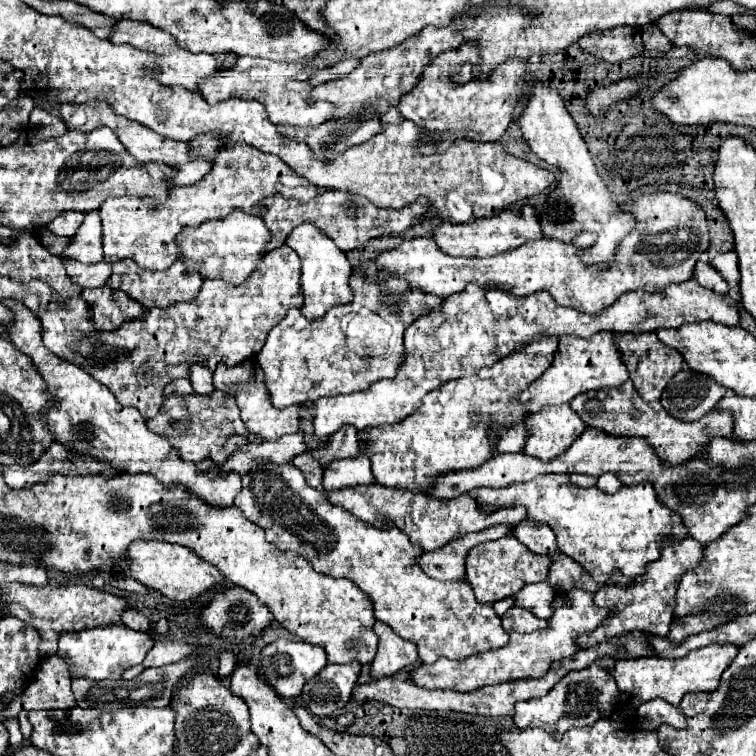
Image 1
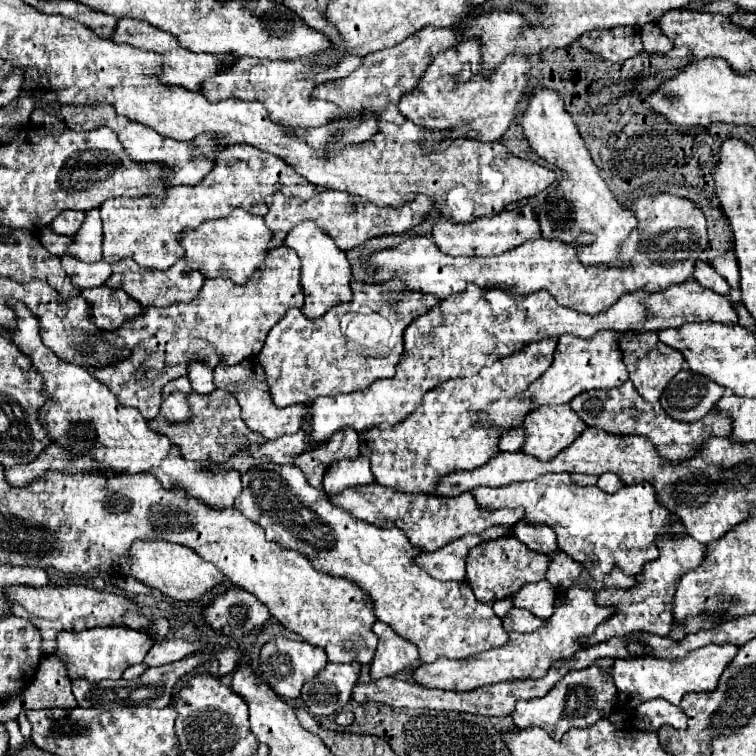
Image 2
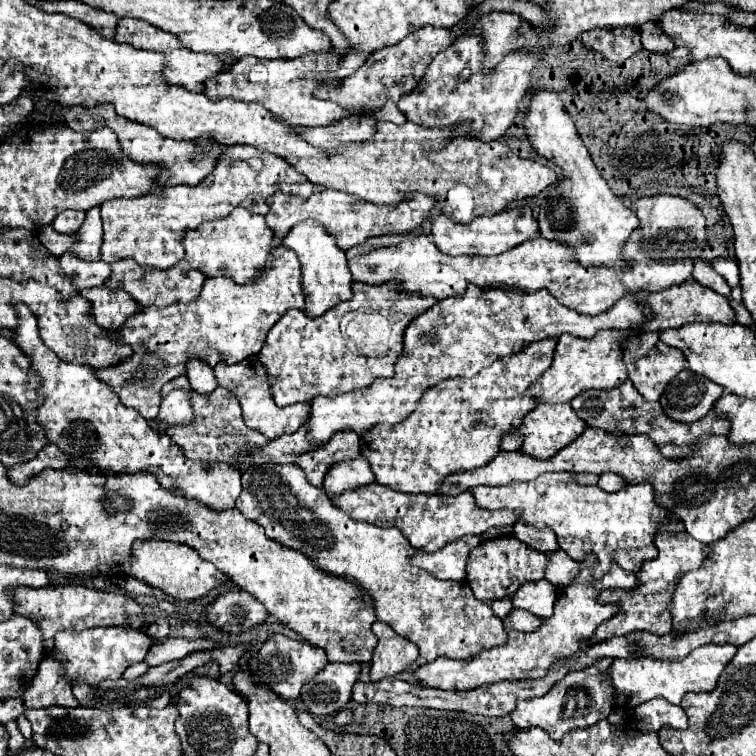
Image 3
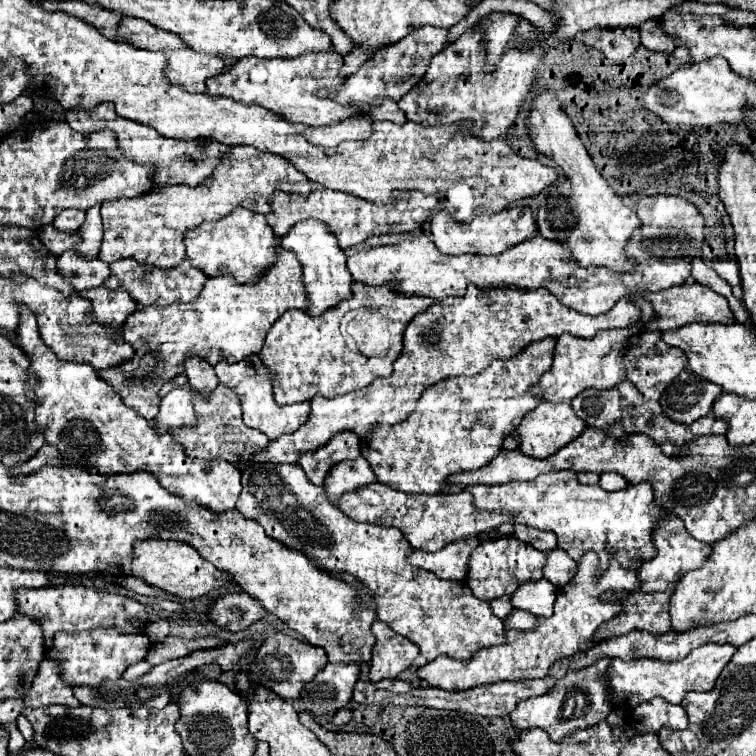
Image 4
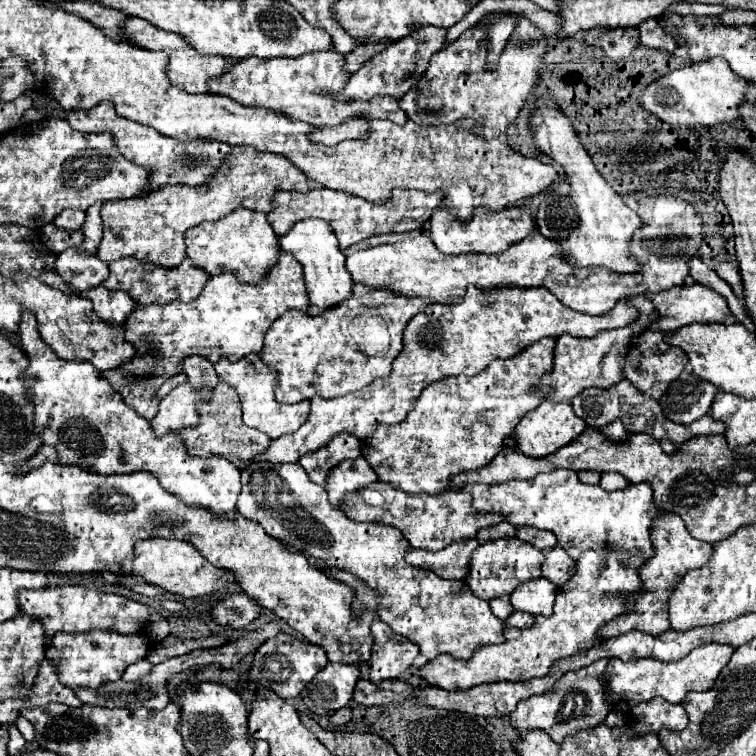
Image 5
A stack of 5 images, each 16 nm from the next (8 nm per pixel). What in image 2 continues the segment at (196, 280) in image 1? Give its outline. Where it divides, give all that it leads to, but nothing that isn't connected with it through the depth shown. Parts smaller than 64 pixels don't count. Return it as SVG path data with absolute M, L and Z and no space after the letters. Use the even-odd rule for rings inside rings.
M120 260L120 262L112 264L112 276L108 278L106 286L124 288L124 292L130 298L140 302L144 308L150 308L150 306L170 306L176 302L190 302L198 296L202 282L204 282L202 274L188 270L184 260L178 260L168 270L148 270L148 268L140 270L140 266L134 260Z

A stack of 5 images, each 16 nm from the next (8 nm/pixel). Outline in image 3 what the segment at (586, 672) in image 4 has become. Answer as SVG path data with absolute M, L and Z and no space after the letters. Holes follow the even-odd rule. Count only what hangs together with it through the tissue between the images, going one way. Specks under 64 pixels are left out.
M604 658L596 664L578 670L568 672L560 684L554 684L554 688L540 698L520 700L516 704L516 710L510 714L516 728L526 730L532 726L538 726L550 734L552 740L562 740L562 736L574 728L588 728L598 722L598 712L602 716L608 716L612 712L612 680L608 680L608 664L612 660Z

